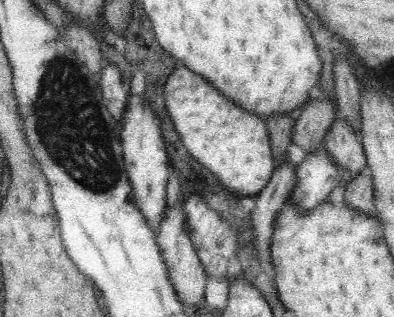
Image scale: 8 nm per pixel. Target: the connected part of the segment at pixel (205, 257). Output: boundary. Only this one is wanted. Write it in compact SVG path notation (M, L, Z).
M191 194L182 201L183 212L185 212L185 225L189 230L189 238L195 247L196 255L201 262L207 276L219 281L225 279L227 263L232 255L236 255L239 238L236 235L235 227L227 224L217 212L205 202L205 198Z

